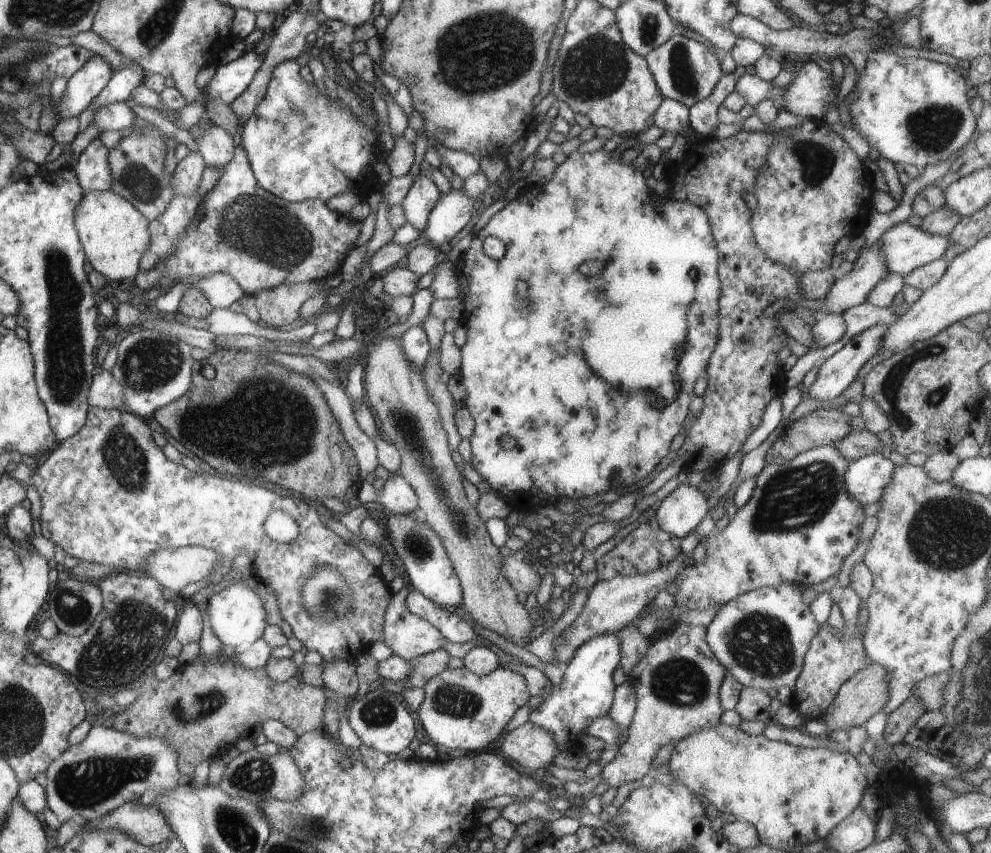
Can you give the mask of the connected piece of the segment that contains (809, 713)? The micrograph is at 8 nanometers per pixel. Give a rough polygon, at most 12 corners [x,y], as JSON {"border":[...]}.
{"border":[[829,592],[843,628],[827,623],[804,656],[791,704],[820,720],[844,682],[868,666],[862,598]]}

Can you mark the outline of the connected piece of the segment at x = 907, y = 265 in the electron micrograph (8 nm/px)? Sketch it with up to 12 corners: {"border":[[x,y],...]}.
{"border":[[901,222],[878,240],[888,274],[944,257],[950,240]]}

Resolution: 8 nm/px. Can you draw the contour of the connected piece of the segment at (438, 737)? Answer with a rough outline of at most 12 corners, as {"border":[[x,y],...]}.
{"border":[[448,668],[416,713],[436,746],[499,742],[531,698],[522,674]]}

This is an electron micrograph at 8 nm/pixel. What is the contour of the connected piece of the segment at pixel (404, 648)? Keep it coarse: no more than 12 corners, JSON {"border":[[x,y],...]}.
{"border":[[405,585],[384,612],[382,642],[406,661],[447,644],[406,608]]}

